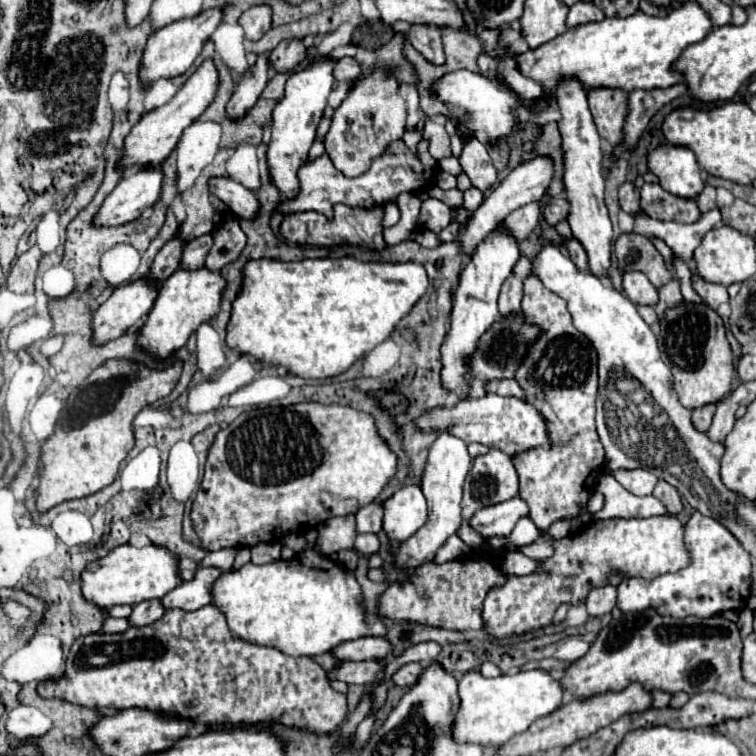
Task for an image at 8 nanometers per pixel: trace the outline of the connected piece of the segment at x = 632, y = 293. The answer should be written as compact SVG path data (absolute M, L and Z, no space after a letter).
M626 271L622 275L622 287L630 301L638 305L656 305L658 289L640 271Z

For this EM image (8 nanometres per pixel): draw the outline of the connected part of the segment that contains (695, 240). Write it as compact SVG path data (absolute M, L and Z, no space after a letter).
M714 207L708 213L704 213L700 217L700 221L690 223L690 225L674 223L674 221L656 221L656 219L650 219L648 215L644 215L642 211L638 211L634 215L634 219L636 219L634 233L640 233L646 237L654 235L654 237L662 239L672 249L674 255L678 255L680 259L690 263L694 259L694 249L702 241L704 233L708 233L712 227L722 223L722 213L720 213L720 207Z

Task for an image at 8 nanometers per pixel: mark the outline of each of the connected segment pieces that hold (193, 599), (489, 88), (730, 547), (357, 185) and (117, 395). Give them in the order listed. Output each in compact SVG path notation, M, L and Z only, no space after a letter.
M196 567L194 579L182 583L174 591L162 597L162 605L166 609L184 609L184 611L198 611L214 601L214 583L220 577L220 569L216 567Z
M460 69L460 71L452 71L448 75L444 75L436 85L436 95L440 101L448 103L448 105L458 105L464 113L462 121L468 129L472 129L474 137L480 139L482 143L492 141L496 143L498 137L510 135L516 129L516 113L514 113L514 105L520 101L512 91L500 91L498 85L494 81L490 81L484 75Z
M694 511L686 523L684 535L686 547L692 555L692 563L676 573L658 575L654 579L626 579L618 585L618 607L622 613L634 613L642 609L656 609L660 615L672 617L712 617L714 613L746 607L750 595L750 559L734 535L716 519L704 517Z
M402 139L390 143L390 147L372 159L370 169L360 175L360 177L346 177L342 175L334 163L330 163L330 157L324 153L318 159L302 165L298 169L298 179L300 179L300 195L296 199L282 199L280 209L282 211L318 211L332 219L332 209L336 203L344 203L350 207L362 207L362 209L374 209L374 207L384 207L388 203L396 203L400 193L416 193L422 189L428 189L436 181L438 173L438 161L430 155L428 151L428 141L420 139L416 145L416 153L412 153Z
M108 359L96 367L84 383L68 397L68 405L56 431L42 445L44 473L36 489L38 511L78 497L88 497L108 487L116 475L122 459L134 447L134 417L154 401L168 397L182 373L182 361L174 361L164 369L152 369L140 361Z

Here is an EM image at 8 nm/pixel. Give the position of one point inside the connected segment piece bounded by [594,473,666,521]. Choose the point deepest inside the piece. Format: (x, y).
(619, 503)

